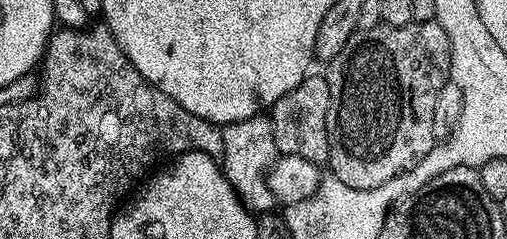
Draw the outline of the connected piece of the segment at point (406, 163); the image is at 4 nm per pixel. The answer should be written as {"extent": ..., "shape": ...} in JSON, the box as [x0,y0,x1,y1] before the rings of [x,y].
{"extent":[327,20,451,188],"shape":[[[435,20],[412,22],[406,26],[379,25],[352,34],[343,52],[327,64],[331,104],[327,116],[329,137],[328,169],[332,177],[343,180],[347,188],[379,188],[395,176],[405,174],[431,152],[435,145],[435,100],[450,81],[451,44],[445,29]]]}

